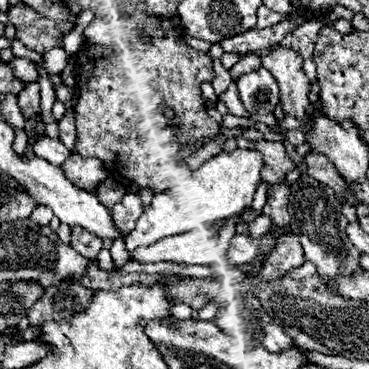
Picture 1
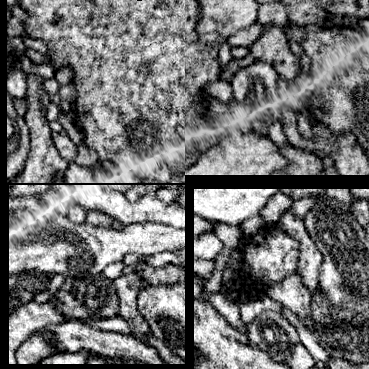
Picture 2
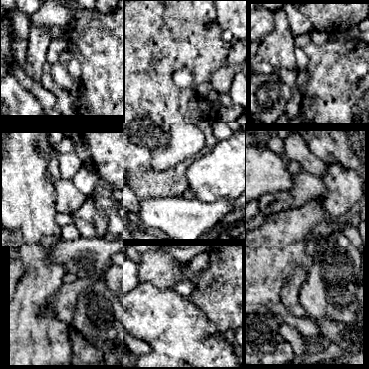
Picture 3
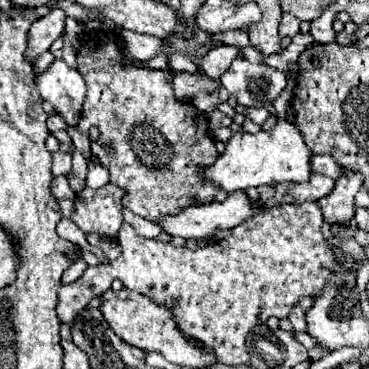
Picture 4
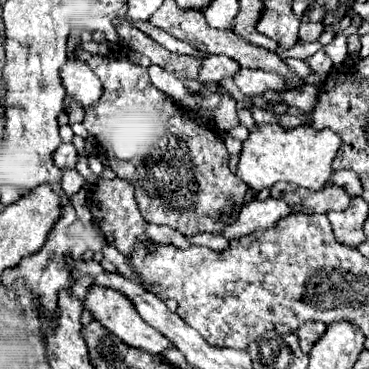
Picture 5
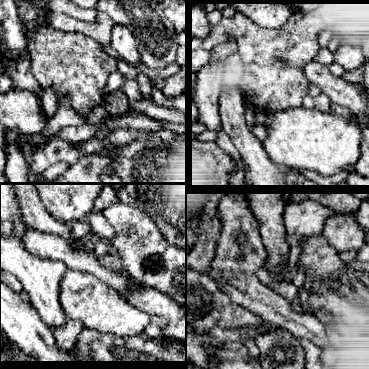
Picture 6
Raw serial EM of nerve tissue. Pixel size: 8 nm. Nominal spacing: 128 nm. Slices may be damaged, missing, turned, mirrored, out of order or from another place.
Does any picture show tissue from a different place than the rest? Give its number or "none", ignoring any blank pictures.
none

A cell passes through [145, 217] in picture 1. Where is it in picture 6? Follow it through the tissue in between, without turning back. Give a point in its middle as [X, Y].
[300, 139]

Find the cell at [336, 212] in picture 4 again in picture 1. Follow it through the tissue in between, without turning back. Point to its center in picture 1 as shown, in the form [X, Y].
[341, 142]

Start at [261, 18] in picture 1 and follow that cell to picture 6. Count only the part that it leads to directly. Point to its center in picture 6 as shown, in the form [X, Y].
[272, 86]

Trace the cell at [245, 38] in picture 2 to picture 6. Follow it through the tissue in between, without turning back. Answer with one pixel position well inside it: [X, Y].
[175, 85]

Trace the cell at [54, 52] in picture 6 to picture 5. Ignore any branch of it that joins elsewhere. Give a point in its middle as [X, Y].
[182, 179]

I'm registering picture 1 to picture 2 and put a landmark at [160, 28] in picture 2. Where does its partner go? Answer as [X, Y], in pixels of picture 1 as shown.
[156, 23]

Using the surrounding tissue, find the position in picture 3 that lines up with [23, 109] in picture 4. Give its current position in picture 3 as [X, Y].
[29, 95]

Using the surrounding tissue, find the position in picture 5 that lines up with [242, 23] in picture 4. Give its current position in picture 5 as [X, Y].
[263, 28]

